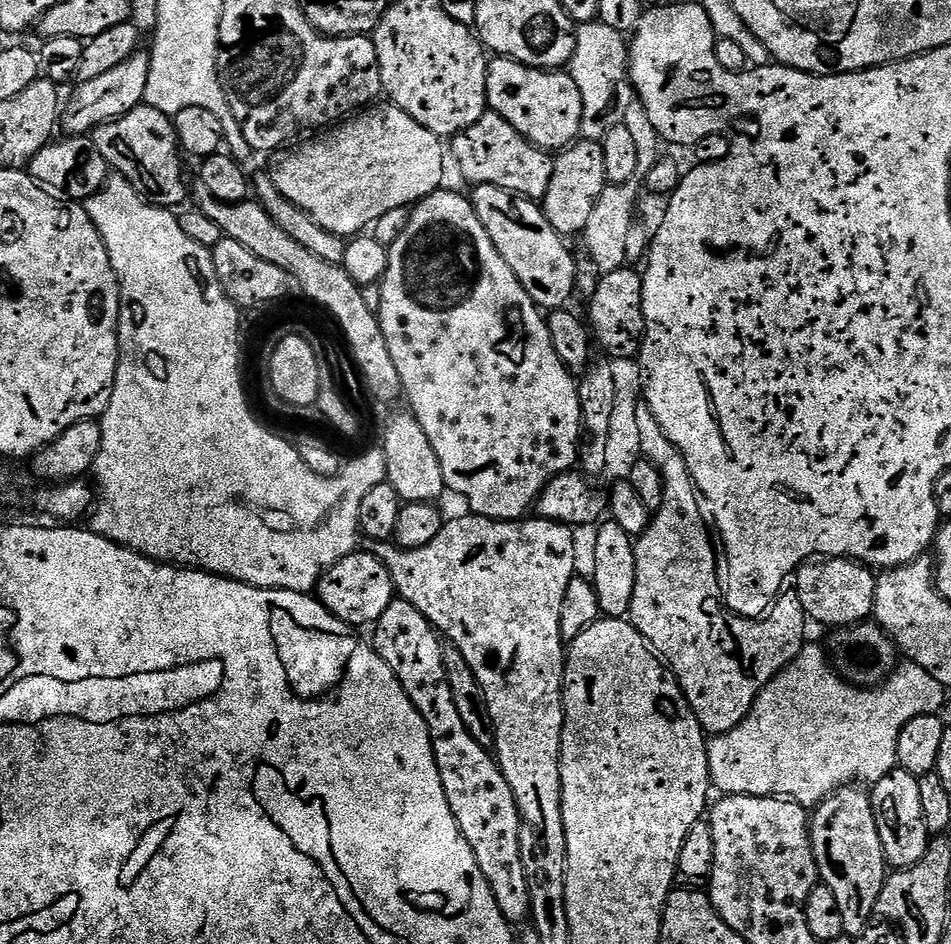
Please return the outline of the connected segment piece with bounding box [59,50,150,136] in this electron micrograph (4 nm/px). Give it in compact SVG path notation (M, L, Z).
M138 50L126 62L114 66L114 70L108 71L107 74L90 78L90 82L85 84L77 83L72 97L69 100L67 97L63 105L59 127L69 136L87 136L98 126L109 124L111 120L117 120L130 110L140 107L144 103L146 78L150 70L148 57L147 51Z

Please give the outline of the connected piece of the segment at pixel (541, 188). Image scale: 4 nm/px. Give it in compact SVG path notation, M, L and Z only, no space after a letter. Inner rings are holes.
M487 111L480 121L464 132L451 137L450 156L456 159L460 172L469 180L469 185L489 184L527 196L529 200L543 201L550 190L550 178L554 174L553 157L545 149L534 146L506 118L497 112Z

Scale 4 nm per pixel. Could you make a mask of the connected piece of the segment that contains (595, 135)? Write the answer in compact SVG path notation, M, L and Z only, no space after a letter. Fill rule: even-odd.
M599 20L577 27L575 52L568 70L578 83L582 96L583 120L580 130L585 140L601 141L614 125L623 123L625 112L634 98L628 73L628 49L625 35Z

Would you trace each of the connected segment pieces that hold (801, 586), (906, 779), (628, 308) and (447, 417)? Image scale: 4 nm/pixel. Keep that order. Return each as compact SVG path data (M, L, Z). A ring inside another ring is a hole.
M820 558L796 569L794 590L798 594L798 602L802 602L805 616L813 625L825 624L828 630L848 628L852 624L865 623L872 616L876 577L873 569L858 560Z
M899 766L886 778L871 785L870 795L874 822L878 826L878 838L882 838L882 850L887 867L892 870L909 868L914 862L922 862L930 839L926 818L922 812L921 791L917 776Z
M625 266L605 272L596 281L596 289L590 294L592 305L588 308L587 323L595 343L618 360L636 360L640 345L644 342L644 311L642 310L642 286L644 277L635 267Z
M441 190L430 194L421 200L409 211L406 230L402 230L402 234L398 234L398 238L393 244L387 245L388 249L388 265L386 266L386 274L378 285L380 291L380 308L378 304L378 315L380 325L382 326L382 335L386 338L386 346L390 349L390 359L394 362L394 367L398 369L398 378L402 378L402 396L406 401L407 407L415 416L418 426L422 426L426 438L430 438L430 446L434 446L434 454L438 454L438 462L442 466L442 478L444 479L445 489L449 493L457 492L462 499L468 500L468 504L473 513L478 516L485 516L491 520L522 520L525 519L533 511L540 492L554 477L563 472L569 471L577 463L578 449L582 443L582 425L580 423L580 403L578 402L578 390L576 389L577 381L574 379L573 373L568 371L568 367L558 358L558 354L554 350L554 342L550 342L550 330L548 329L548 321L542 315L541 309L537 308L535 302L530 298L530 294L526 294L526 290L518 282L518 278L514 278L514 270L510 270L510 266L506 266L506 258L502 258L502 254L498 254L498 250L494 250L494 242L490 242L490 234L486 234L486 226L482 226L482 222L478 222L478 214L474 210L471 199L467 195L459 196L456 192L447 192Z

